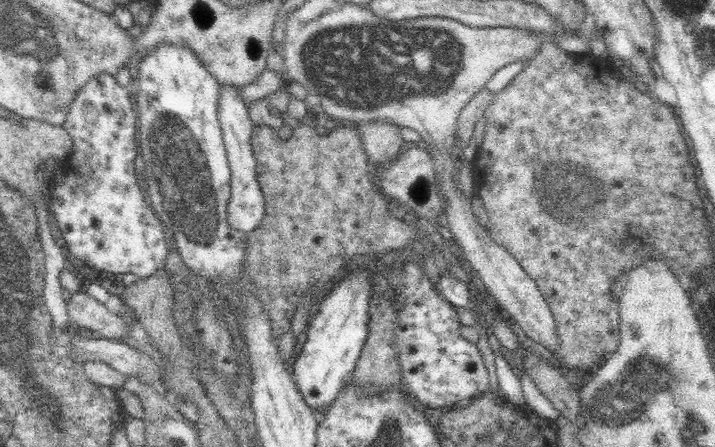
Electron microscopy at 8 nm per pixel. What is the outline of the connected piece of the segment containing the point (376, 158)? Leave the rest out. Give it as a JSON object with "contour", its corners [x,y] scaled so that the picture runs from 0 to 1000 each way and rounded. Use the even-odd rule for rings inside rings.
{"contour":[[[540,266],[497,282],[519,378],[550,362],[561,342],[559,327],[565,313],[557,284]]]}

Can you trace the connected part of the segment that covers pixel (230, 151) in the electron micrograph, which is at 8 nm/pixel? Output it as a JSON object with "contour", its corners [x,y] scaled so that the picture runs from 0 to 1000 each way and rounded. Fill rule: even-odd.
{"contour":[[[310,190],[306,201],[306,226],[303,228],[305,264],[313,311],[317,358],[323,378],[323,434],[319,456],[319,503],[341,523],[364,510],[369,488],[371,456],[366,423],[358,398],[358,353],[352,338],[351,300],[354,273],[347,255],[347,239],[341,221],[333,208],[333,195]]]}

